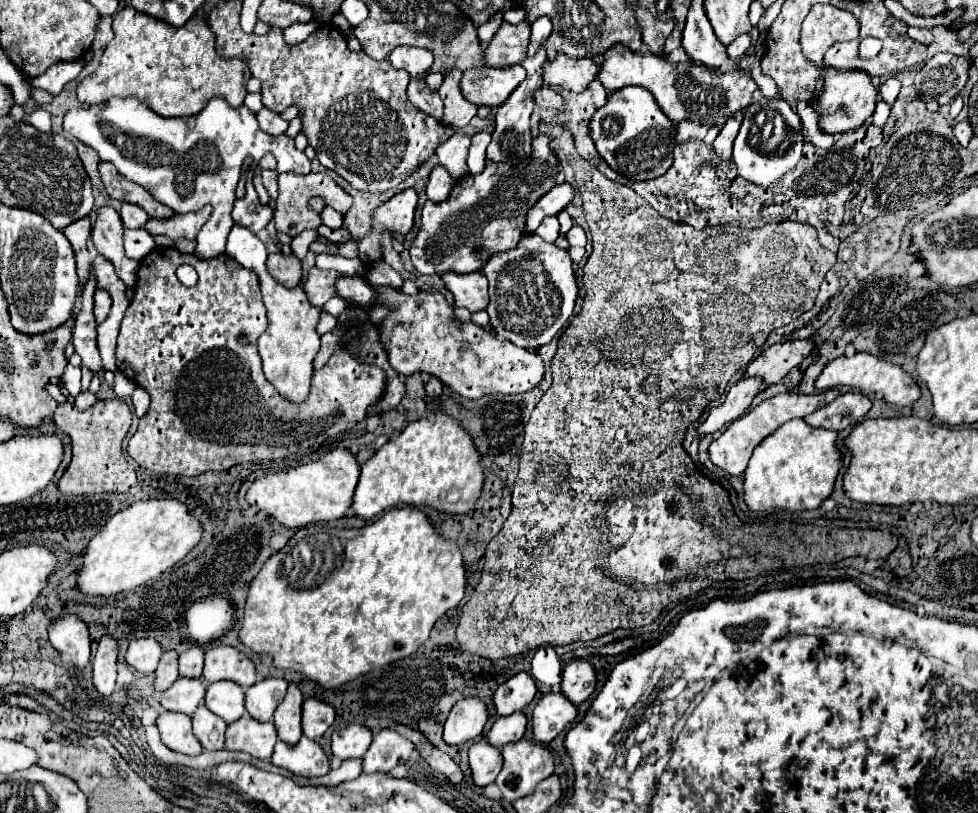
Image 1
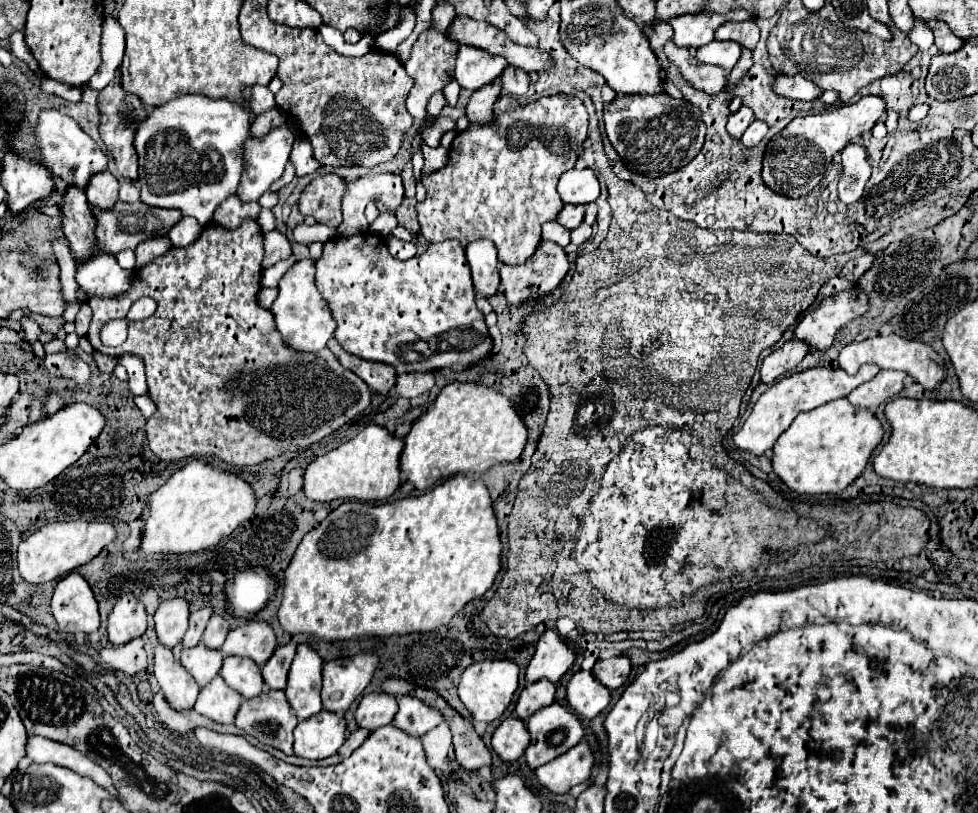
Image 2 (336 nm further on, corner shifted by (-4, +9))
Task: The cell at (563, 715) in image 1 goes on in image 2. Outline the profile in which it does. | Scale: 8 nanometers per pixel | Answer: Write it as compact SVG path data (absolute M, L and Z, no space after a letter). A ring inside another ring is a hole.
M590 670L576 672L568 682L566 694L570 708L584 718L598 716L610 704L610 690Z

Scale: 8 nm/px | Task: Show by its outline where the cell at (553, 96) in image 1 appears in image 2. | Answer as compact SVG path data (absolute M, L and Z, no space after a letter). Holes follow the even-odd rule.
M506 66L500 80L502 80L502 88L512 96L524 96L530 86L530 74L514 66Z

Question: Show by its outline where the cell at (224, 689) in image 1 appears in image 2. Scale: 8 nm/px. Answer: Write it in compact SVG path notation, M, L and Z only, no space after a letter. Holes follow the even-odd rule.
M226 656L220 676L226 680L226 684L234 690L238 690L244 698L254 698L264 690L264 678L250 658L242 656Z

